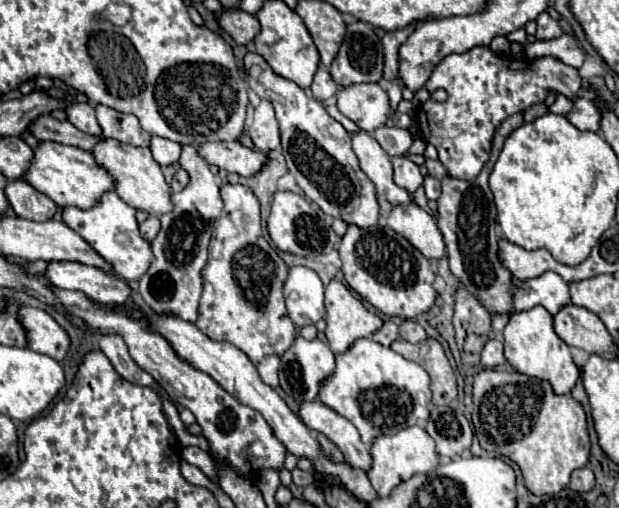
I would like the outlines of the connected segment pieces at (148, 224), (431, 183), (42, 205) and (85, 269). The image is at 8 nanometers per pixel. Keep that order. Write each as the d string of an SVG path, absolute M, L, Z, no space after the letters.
M148 216L148 218L140 224L140 232L142 232L142 236L144 236L148 242L156 238L158 230L160 230L160 220L158 220L156 216Z
M426 176L424 188L426 188L428 200L438 200L438 194L442 194L442 190L440 190L440 180L436 180L436 178L432 178L432 176Z
M10 180L6 186L6 196L14 212L26 220L44 222L54 218L54 214L58 212L58 206L48 196L44 196L24 180Z
M48 262L44 276L58 288L80 290L102 304L122 304L130 298L126 280L80 262Z

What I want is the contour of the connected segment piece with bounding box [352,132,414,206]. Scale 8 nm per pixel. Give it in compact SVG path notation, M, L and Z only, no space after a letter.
M368 132L352 134L352 146L360 160L360 168L376 184L376 190L380 196L384 196L392 206L398 206L398 204L408 206L414 202L410 192L394 184L390 156L382 150L382 146Z

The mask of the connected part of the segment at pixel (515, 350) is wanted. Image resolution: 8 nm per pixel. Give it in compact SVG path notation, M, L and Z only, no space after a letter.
M534 306L530 310L510 314L510 320L504 328L504 352L506 360L514 366L514 370L526 376L548 380L556 394L568 394L574 388L580 370L574 364L566 342L562 342L554 332L552 322L554 318L544 306Z

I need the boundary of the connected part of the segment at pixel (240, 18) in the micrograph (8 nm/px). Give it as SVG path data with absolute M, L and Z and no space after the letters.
M234 8L234 10L224 10L218 22L226 30L226 34L232 36L236 44L242 44L248 50L252 50L254 36L260 32L260 22L256 20L256 16Z

